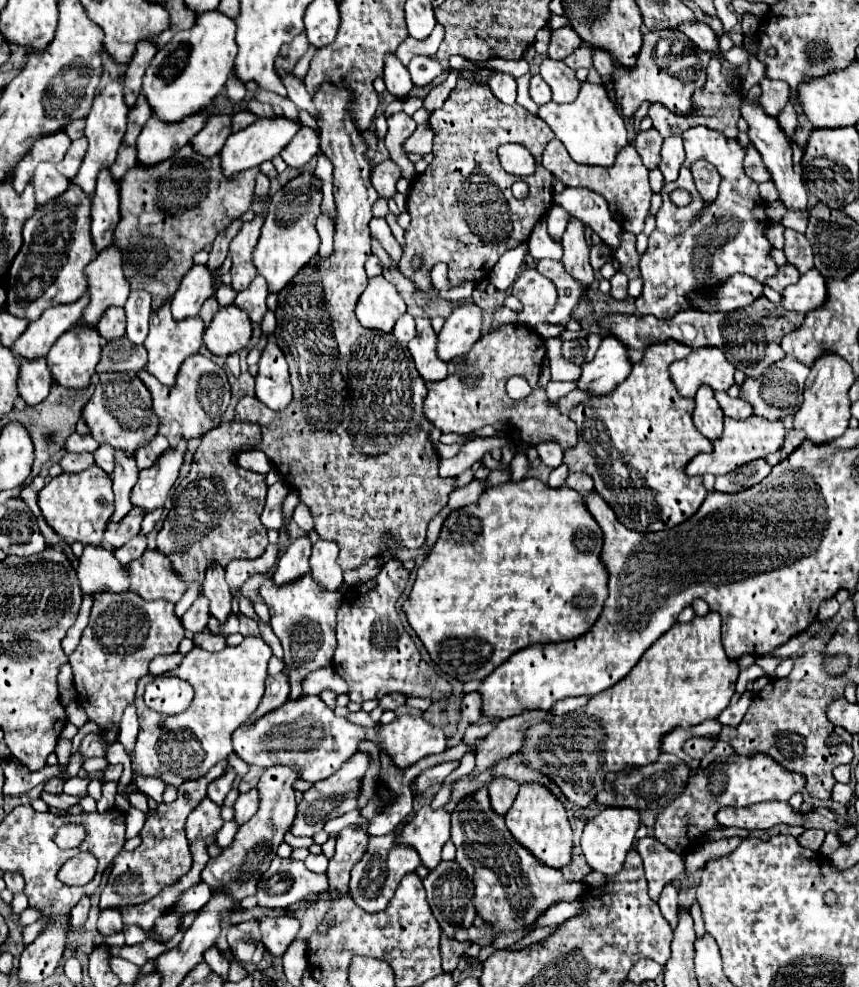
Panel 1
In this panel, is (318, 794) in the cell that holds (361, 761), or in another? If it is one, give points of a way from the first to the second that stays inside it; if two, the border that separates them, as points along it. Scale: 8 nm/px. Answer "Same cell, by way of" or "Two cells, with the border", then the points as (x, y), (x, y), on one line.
Same cell, by way of (341, 783)

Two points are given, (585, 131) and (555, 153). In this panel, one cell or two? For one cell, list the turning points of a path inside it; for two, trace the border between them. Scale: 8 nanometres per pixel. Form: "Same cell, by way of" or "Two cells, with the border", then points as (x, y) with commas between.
Two cells, with the border (555, 138), (565, 145), (572, 160), (588, 166), (608, 167), (613, 165), (617, 153), (628, 144)

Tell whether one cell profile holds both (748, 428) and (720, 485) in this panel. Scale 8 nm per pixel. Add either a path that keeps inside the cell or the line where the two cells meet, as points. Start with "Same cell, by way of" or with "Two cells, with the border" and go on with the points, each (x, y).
Two cells, with the border (717, 476), (726, 475), (727, 473), (734, 471), (736, 468), (739, 468), (741, 465), (747, 464), (749, 461), (766, 458)

